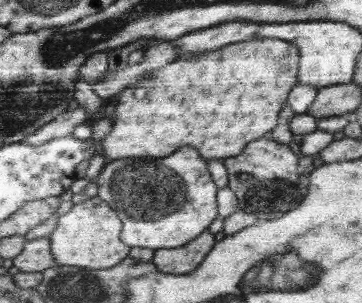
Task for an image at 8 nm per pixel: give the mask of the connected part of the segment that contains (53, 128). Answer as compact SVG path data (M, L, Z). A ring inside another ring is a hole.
M79 106L75 111L68 111L55 119L55 121L51 121L50 124L39 129L39 132L23 141L23 143L39 146L61 137L69 137L75 133L75 129L79 125L89 123L89 116L86 109Z

